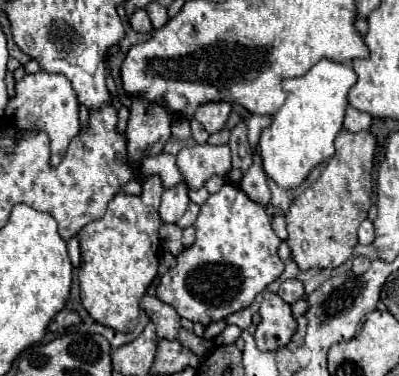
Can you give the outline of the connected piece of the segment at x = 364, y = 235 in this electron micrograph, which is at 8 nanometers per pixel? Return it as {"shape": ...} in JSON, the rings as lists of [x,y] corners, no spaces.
{"shape":[[[365,219],[365,221],[361,223],[361,227],[359,227],[359,243],[361,243],[361,245],[369,245],[369,243],[373,243],[373,239],[375,239],[373,223],[371,223],[369,219]]]}

